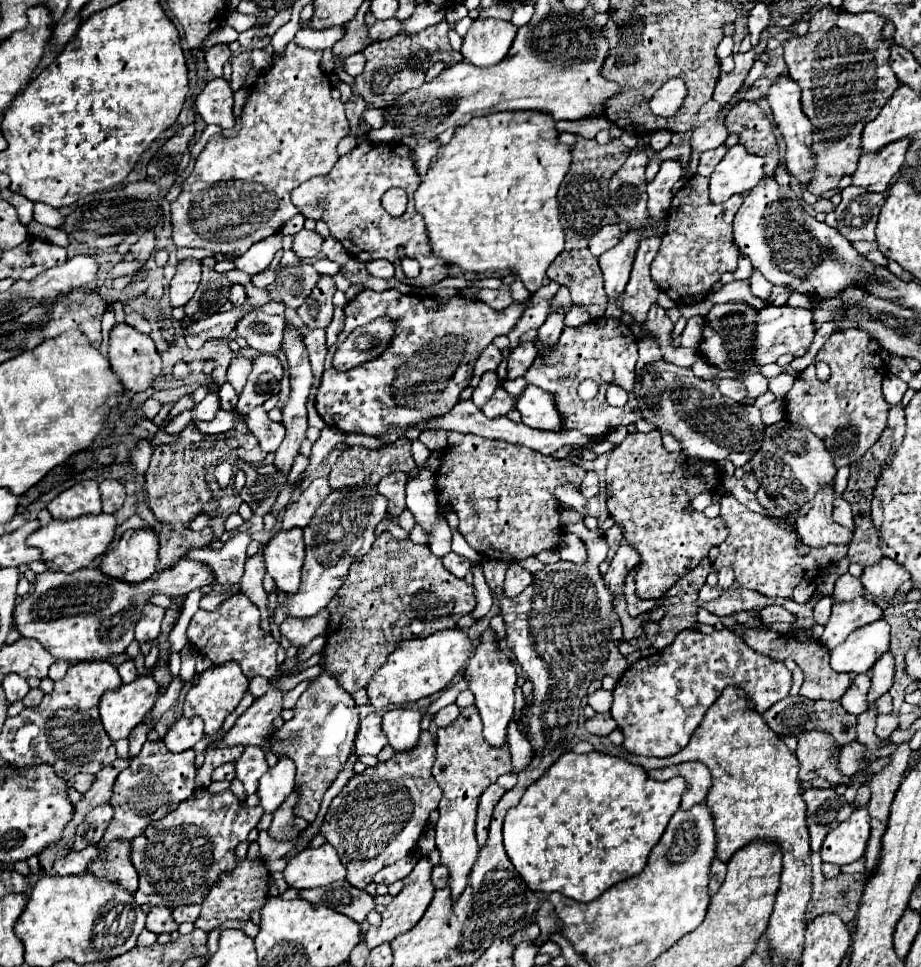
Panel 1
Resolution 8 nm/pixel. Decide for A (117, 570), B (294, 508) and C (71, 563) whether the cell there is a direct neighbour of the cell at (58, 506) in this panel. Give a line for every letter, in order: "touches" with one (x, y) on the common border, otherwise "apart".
A: apart
B: apart
C: touches (77, 517)

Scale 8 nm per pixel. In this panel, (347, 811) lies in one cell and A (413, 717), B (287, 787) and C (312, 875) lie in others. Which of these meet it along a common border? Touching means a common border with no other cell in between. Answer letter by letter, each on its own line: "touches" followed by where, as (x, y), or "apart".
A: touches (410, 747)
B: apart
C: touches (339, 857)

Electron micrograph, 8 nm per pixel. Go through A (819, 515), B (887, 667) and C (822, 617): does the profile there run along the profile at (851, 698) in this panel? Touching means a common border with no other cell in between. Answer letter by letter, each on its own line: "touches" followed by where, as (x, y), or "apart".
A: apart
B: touches (869, 690)
C: apart

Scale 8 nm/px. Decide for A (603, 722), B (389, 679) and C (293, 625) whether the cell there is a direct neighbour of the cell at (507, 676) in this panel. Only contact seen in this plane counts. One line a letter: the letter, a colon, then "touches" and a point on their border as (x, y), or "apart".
A: apart
B: touches (468, 659)
C: apart

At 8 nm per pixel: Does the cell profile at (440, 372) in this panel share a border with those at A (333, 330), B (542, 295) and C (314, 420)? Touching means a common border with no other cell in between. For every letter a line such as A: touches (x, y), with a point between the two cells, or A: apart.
A: touches (342, 329)
B: touches (521, 316)
C: touches (319, 413)

